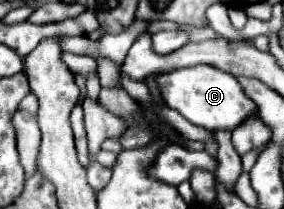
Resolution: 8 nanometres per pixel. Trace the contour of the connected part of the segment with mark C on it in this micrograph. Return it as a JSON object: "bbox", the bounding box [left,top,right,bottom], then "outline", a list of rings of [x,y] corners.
{"bbox":[156,65,256,131],"outline":[[[192,65],[174,69],[170,73],[162,73],[156,77],[162,101],[170,107],[182,113],[190,123],[204,127],[208,131],[216,129],[234,129],[238,127],[248,115],[256,111],[256,103],[246,97],[240,83],[236,79],[212,65]]]}

